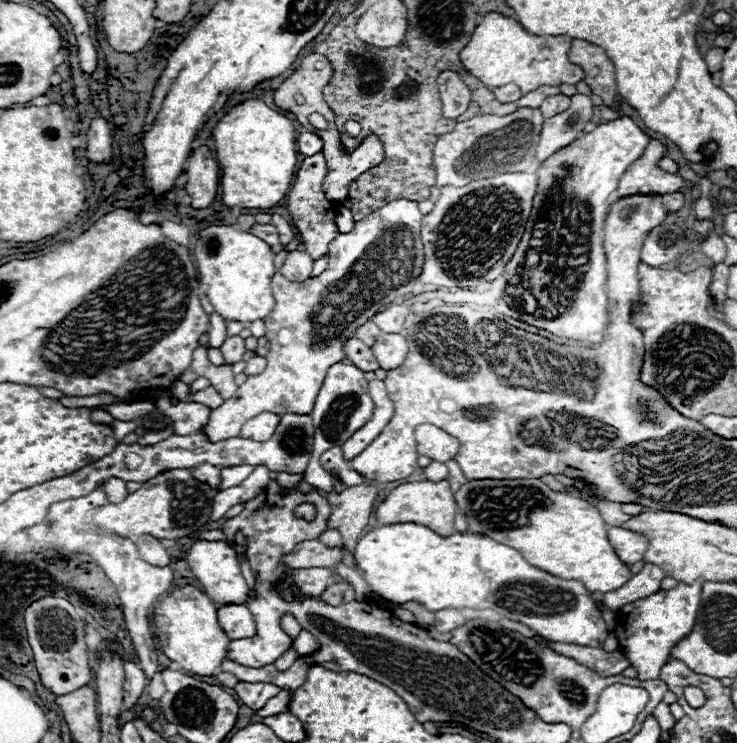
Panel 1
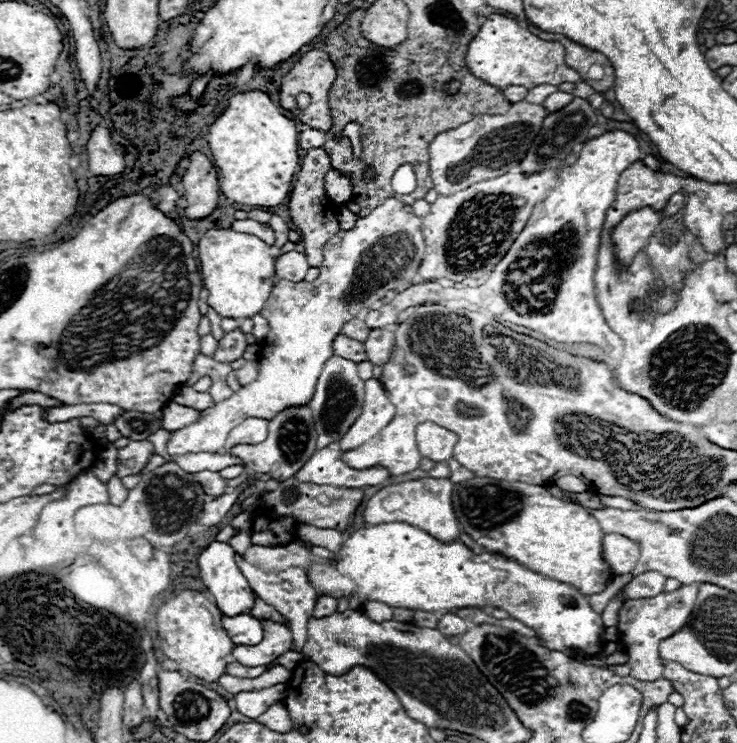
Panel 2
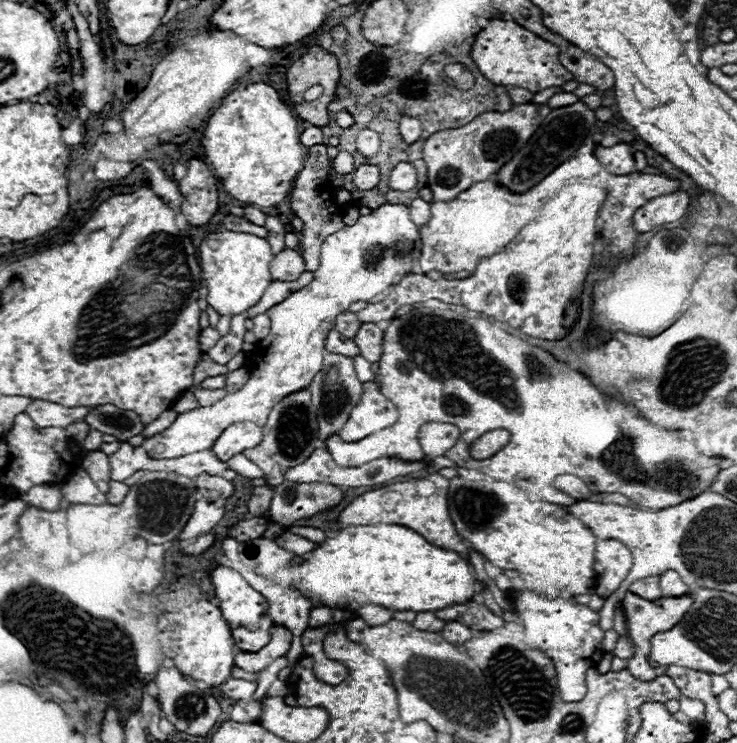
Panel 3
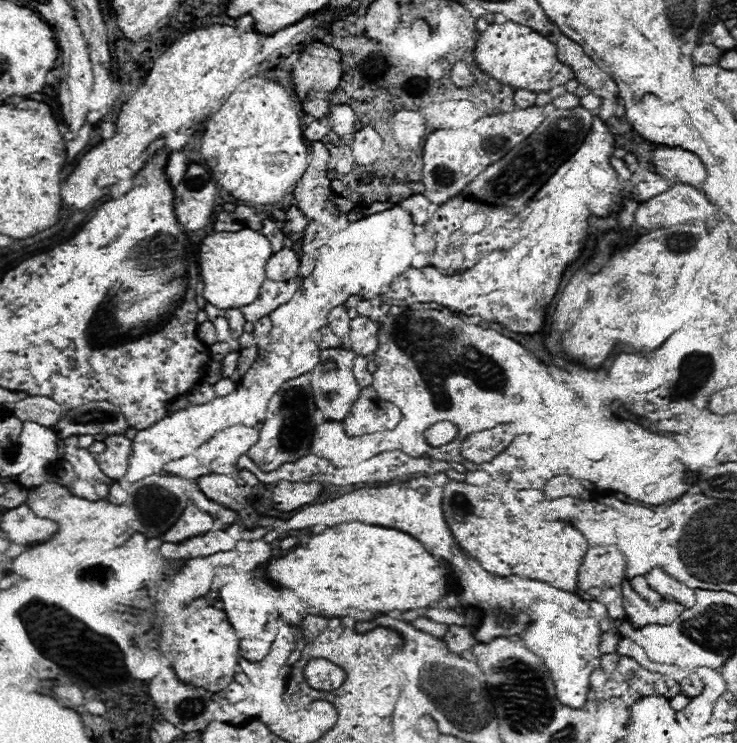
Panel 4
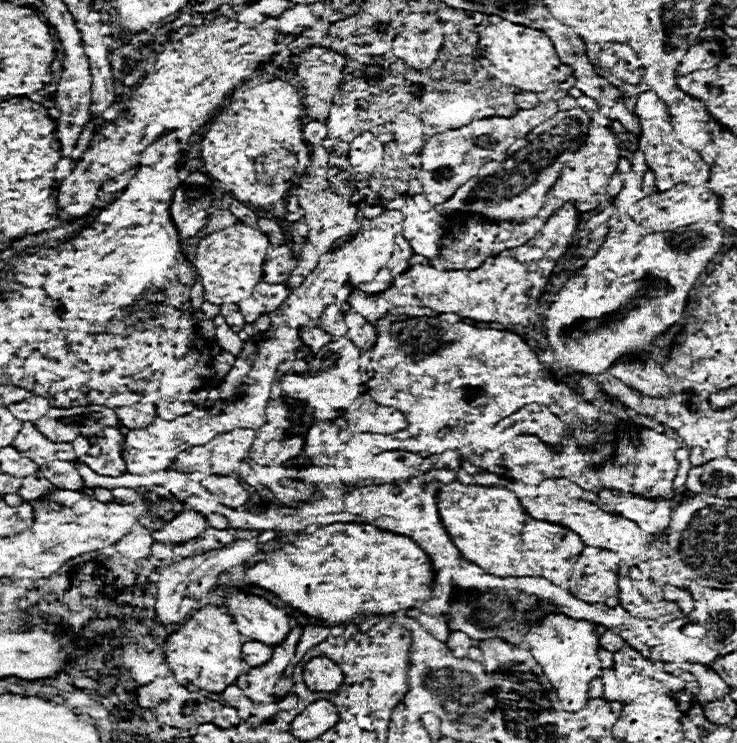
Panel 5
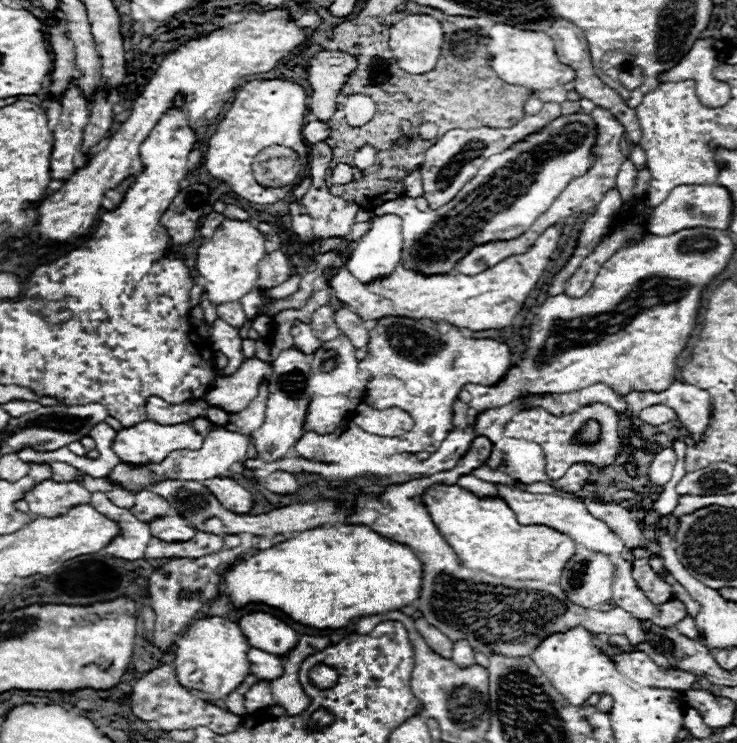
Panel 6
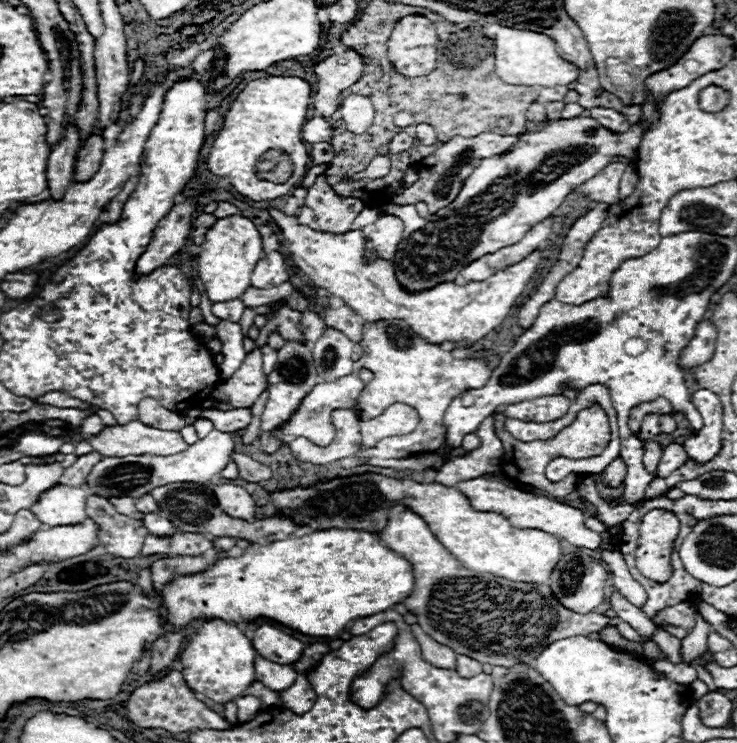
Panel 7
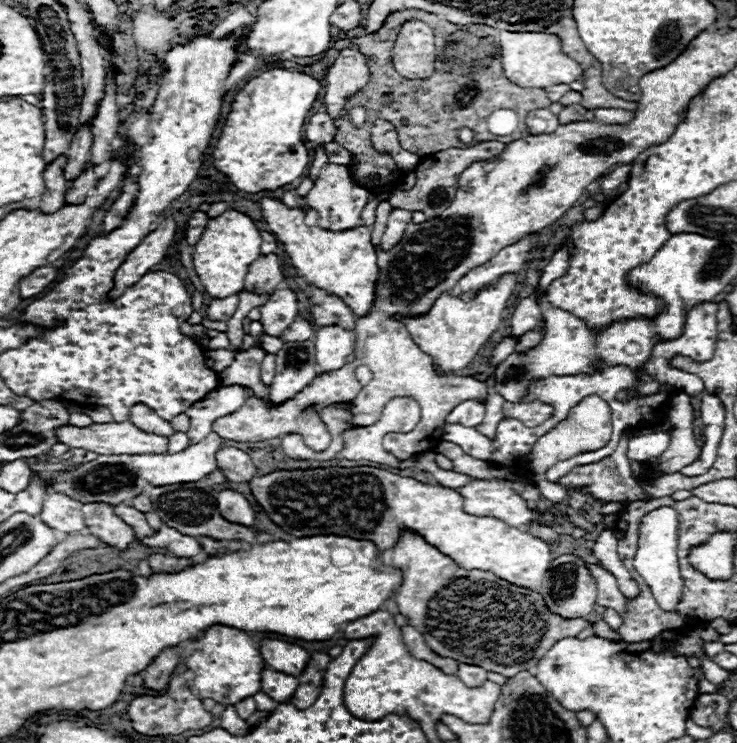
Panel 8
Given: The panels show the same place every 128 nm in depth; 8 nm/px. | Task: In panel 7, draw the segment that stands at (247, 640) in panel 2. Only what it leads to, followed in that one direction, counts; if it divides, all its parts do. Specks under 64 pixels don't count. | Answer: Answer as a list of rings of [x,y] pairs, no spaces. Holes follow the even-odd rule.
[[[256,656],[254,672],[256,672],[256,680],[260,680],[266,688],[270,688],[274,692],[286,690],[296,680],[296,672],[292,670],[292,666],[282,666],[282,664],[270,662],[262,656]]]

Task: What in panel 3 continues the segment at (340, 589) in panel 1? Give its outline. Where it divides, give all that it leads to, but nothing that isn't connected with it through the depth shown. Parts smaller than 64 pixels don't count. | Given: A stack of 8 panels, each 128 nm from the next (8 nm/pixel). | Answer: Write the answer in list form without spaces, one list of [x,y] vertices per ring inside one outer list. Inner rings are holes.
[[[326,606],[312,608],[312,612],[310,612],[310,620],[308,620],[308,626],[318,628],[318,626],[328,624],[328,622],[332,620],[332,614],[334,614],[334,610],[332,610],[332,608],[326,608]]]

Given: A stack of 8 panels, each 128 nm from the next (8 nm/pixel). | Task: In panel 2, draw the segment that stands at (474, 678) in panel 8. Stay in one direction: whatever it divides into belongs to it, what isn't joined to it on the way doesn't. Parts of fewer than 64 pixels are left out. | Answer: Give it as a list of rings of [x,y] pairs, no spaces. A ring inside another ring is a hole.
[[[444,612],[436,626],[444,636],[462,636],[468,630],[468,622],[456,612]]]

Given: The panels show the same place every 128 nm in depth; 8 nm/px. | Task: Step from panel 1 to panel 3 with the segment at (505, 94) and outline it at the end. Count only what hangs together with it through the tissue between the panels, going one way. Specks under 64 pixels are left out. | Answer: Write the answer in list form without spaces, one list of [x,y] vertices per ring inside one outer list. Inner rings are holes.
[[[508,88],[508,96],[514,104],[524,104],[524,102],[530,102],[534,94],[528,92],[526,88]]]

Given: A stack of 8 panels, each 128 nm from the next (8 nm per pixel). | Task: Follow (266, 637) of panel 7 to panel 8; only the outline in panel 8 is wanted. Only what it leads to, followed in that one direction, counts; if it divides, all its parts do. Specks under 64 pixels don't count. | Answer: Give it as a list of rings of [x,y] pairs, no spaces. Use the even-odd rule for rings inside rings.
[[[264,638],[258,650],[270,668],[276,668],[278,672],[288,672],[292,676],[300,676],[310,658],[304,648],[272,638]]]

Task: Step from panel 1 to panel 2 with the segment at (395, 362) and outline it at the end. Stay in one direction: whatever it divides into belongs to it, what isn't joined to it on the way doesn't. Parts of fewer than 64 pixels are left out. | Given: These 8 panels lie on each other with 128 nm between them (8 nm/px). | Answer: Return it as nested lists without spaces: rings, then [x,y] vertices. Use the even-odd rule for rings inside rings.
[[[372,330],[368,340],[364,342],[368,360],[376,366],[384,366],[392,354],[394,344],[396,344],[396,338],[392,330]]]

